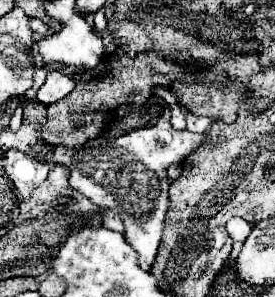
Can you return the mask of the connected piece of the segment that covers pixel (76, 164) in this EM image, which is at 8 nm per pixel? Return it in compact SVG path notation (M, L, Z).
M166 107L155 127L139 129L117 139L95 139L83 147L61 149L55 147L53 161L63 163L71 169L71 187L91 199L101 209L111 209L125 223L127 243L139 253L139 267L151 271L161 231L163 219L169 207L169 181L167 167L171 163L181 163L195 147L203 141L203 135L191 131L175 131L171 123L170 108Z

